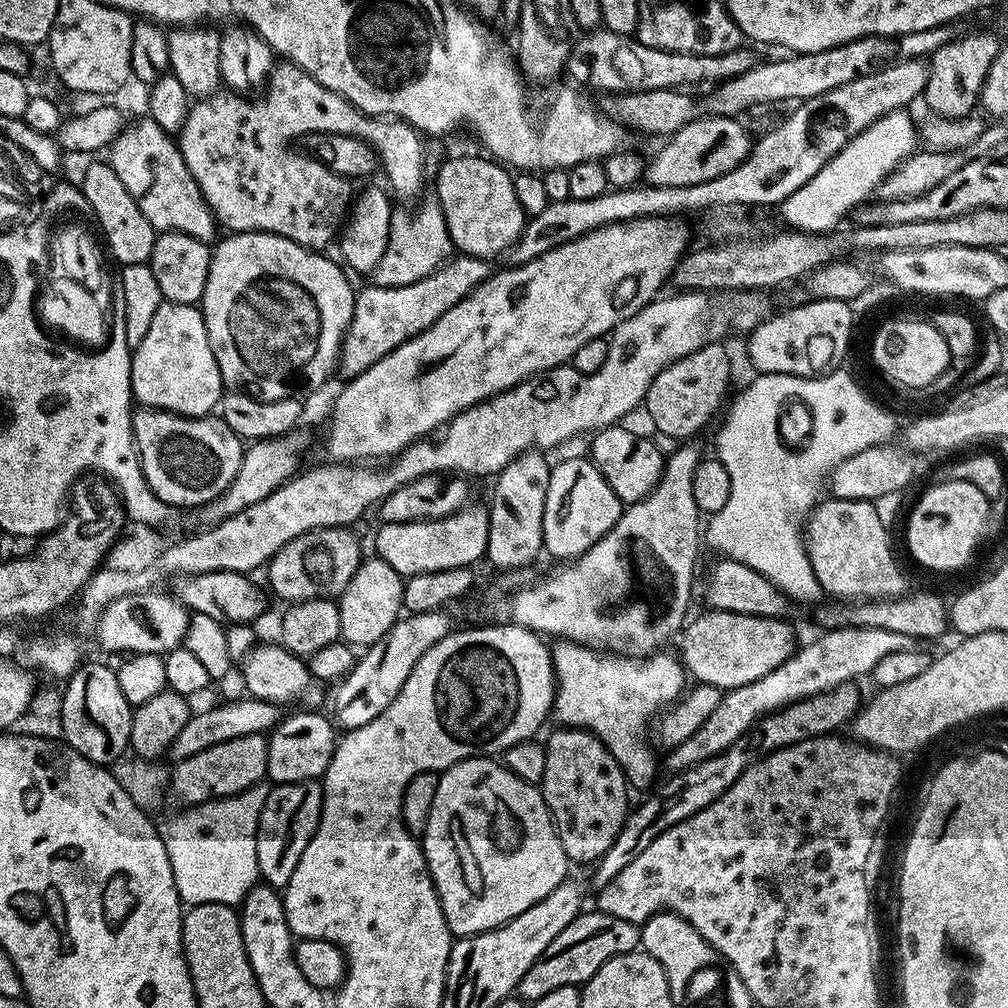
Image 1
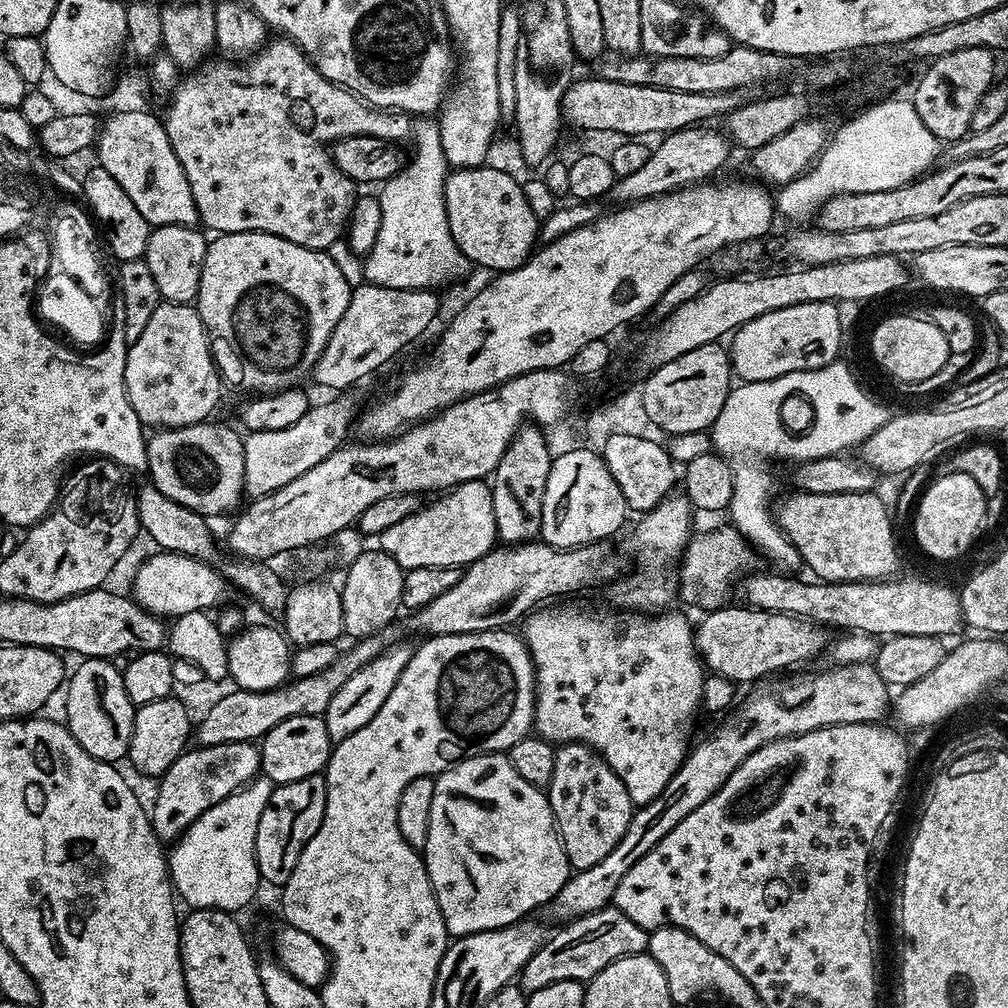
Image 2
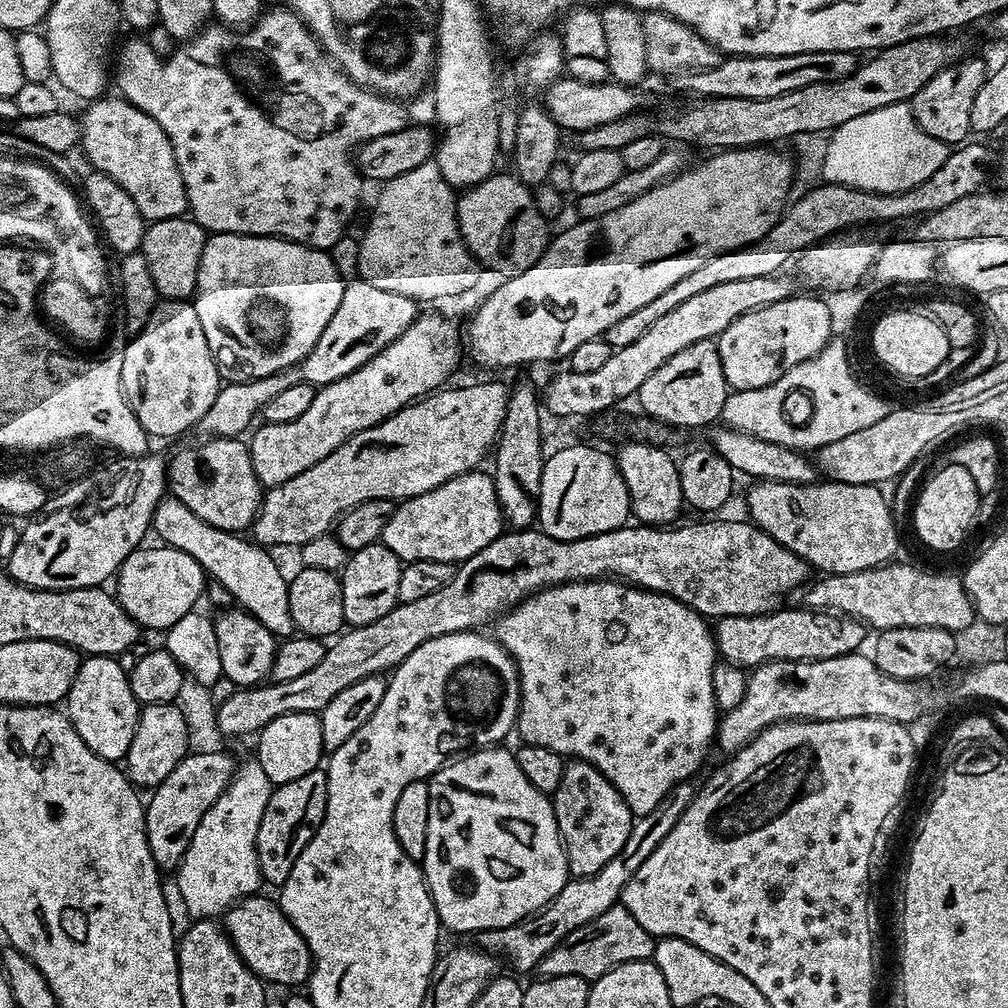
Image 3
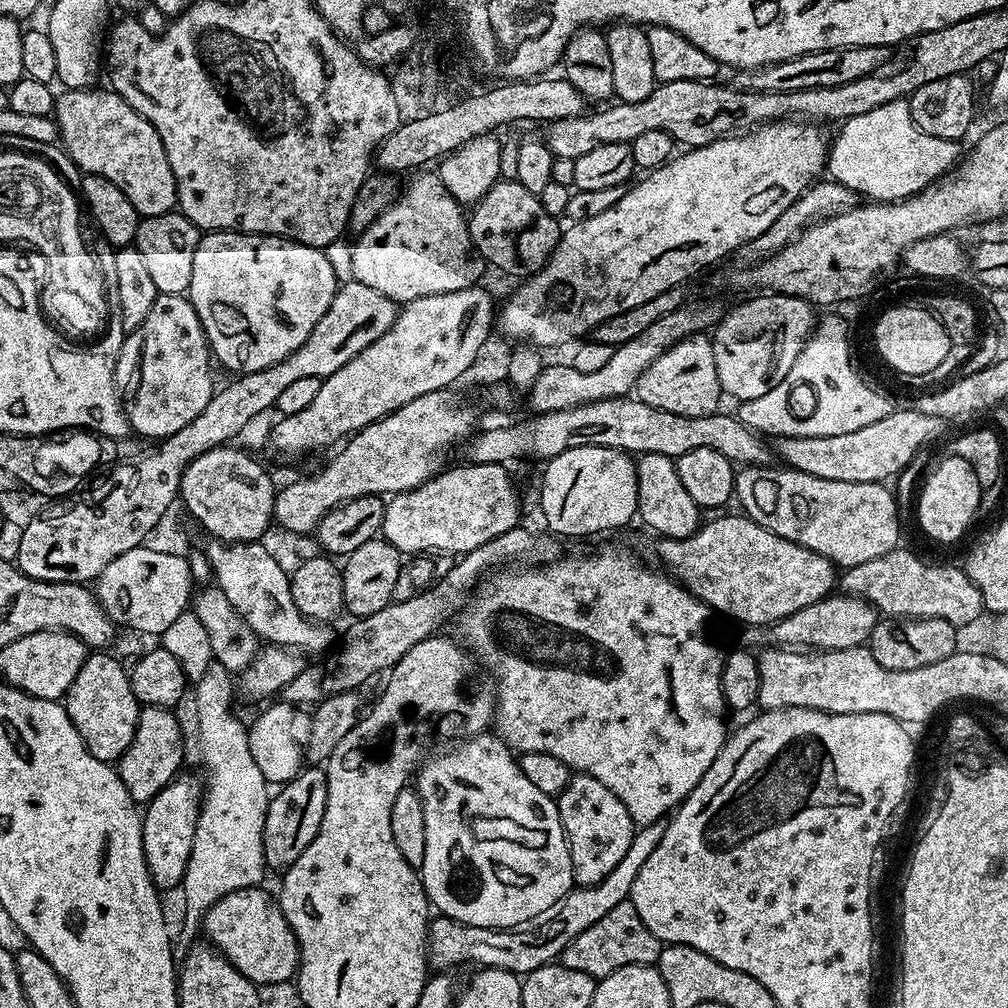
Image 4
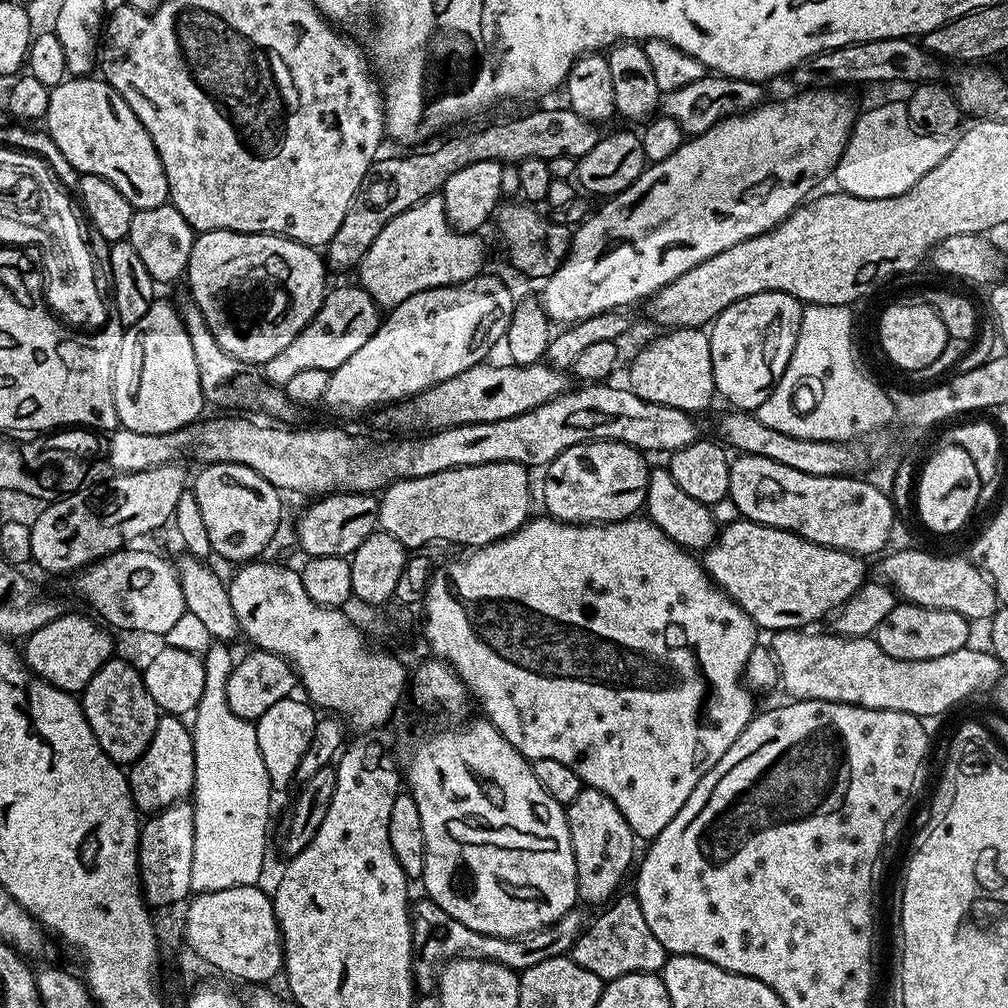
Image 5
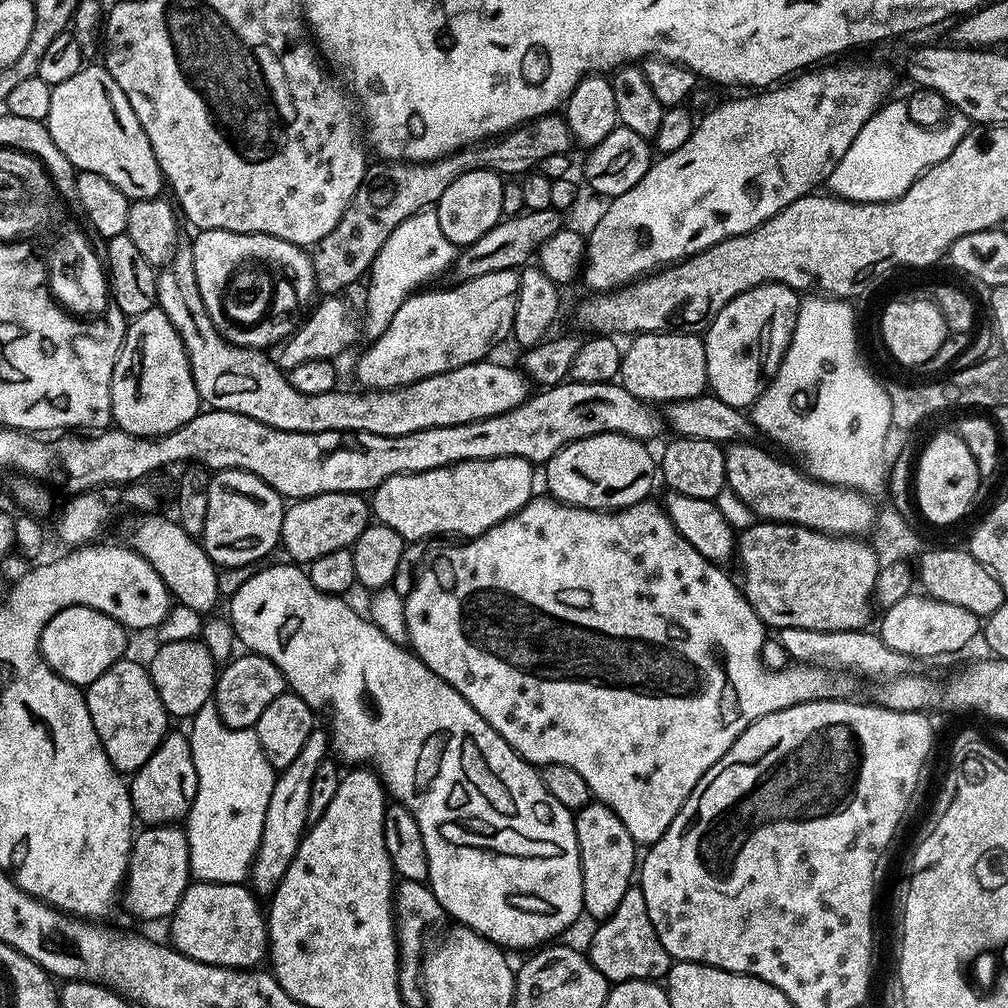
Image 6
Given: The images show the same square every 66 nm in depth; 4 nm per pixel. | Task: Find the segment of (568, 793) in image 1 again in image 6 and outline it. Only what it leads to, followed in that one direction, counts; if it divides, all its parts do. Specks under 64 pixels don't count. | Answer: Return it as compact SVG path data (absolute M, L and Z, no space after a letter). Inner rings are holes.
M590 802L575 813L574 834L578 842L584 912L599 922L618 910L626 890L633 887L638 872L638 846L630 838L630 830L622 826L622 818L599 802Z

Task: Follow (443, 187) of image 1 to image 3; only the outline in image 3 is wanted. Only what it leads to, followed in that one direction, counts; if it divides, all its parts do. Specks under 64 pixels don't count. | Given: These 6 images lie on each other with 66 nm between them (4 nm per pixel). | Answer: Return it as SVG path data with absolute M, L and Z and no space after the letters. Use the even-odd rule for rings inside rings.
M490 175L481 184L463 189L456 201L456 217L464 245L472 251L472 255L481 265L488 267L489 264L494 271L501 272L499 274L501 277L507 278L530 270L530 266L538 262L540 255L548 248L550 224L542 218L542 214L538 214L538 206L532 197L533 189L529 185L517 180L515 175L500 175Z

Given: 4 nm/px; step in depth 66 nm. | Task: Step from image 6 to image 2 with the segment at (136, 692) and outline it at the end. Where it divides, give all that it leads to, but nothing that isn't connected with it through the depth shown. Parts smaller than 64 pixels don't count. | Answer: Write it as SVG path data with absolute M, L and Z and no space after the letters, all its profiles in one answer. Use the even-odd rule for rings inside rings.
M84 658L79 663L73 672L71 669L66 680L68 729L93 760L123 761L128 755L132 723L136 717L136 708L126 694L124 674L114 670L108 658Z

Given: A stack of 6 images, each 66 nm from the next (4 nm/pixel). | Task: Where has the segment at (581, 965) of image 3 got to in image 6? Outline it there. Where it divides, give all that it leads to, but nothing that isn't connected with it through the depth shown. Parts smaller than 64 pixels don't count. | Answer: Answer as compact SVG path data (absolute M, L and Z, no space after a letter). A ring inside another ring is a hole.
M639 886L626 890L622 902L610 918L599 921L595 925L596 933L586 947L586 955L591 964L612 984L621 984L627 980L663 981L672 969L672 955L662 946L658 934L654 930L654 922L650 922L650 914L646 911L646 898Z

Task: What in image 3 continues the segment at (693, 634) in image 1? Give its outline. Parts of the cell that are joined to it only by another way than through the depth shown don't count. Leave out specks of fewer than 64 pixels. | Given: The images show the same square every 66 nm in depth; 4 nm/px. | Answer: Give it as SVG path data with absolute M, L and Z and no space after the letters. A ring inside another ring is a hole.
M781 607L764 616L722 616L715 621L716 651L727 663L751 670L771 660L825 660L857 651L866 625L855 616L815 608Z

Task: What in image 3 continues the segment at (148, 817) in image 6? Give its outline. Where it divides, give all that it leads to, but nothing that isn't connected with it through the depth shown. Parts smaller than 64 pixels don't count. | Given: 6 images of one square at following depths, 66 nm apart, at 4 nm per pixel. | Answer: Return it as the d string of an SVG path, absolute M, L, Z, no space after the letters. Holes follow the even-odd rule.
M178 704L143 705L126 757L126 775L133 785L140 790L158 787L188 753L186 720Z

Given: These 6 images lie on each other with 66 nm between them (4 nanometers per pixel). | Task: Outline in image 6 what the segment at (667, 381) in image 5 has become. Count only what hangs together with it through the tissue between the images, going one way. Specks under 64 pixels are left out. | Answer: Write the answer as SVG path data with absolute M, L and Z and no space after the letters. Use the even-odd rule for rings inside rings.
M673 330L671 332L642 332L631 337L632 345L623 349L624 357L620 363L618 383L630 390L634 398L651 402L656 406L672 404L676 400L685 400L695 396L705 395L708 388L706 374L706 350L704 341L699 335L688 330Z

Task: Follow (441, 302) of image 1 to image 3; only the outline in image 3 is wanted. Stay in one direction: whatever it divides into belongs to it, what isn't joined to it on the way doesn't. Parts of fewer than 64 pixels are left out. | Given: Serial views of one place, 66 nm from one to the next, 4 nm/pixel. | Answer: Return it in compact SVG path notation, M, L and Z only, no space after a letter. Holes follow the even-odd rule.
M363 278L345 283L342 302L338 302L338 310L334 310L334 318L326 322L326 330L322 330L322 338L292 368L285 372L275 372L266 378L257 380L237 380L228 382L220 389L220 393L214 398L210 410L202 414L198 425L201 437L215 438L226 436L229 438L240 438L253 427L252 419L263 413L266 402L271 402L276 395L282 394L289 386L299 384L314 384L323 386L330 382L338 382L338 378L346 378L346 374L354 374L370 358L374 358L390 342L406 331L416 320L418 315L417 301L412 300L406 294L390 294L390 290L382 290L378 286L370 286ZM252 424L252 425L251 425ZM249 427L249 428L248 428ZM248 428L248 429L247 429Z

